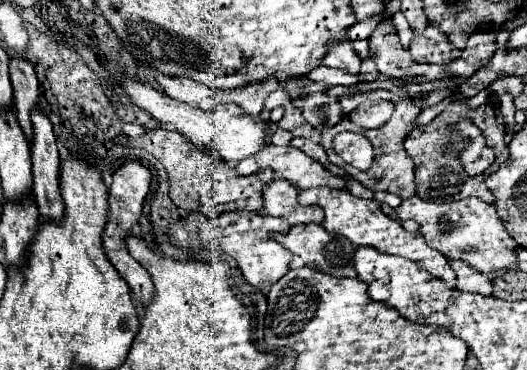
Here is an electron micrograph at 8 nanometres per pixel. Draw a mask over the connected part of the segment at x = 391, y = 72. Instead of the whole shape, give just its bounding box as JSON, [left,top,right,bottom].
[369,21,455,83]

